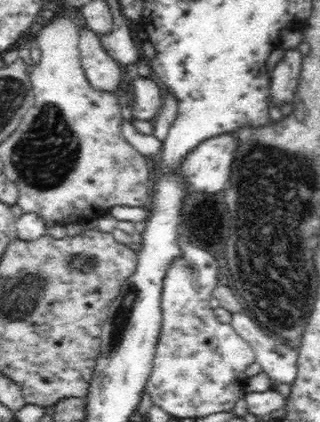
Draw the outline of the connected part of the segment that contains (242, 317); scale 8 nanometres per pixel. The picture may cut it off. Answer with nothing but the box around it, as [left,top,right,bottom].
[229,312,297,390]

